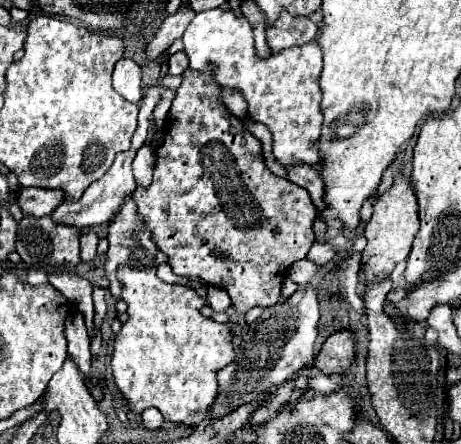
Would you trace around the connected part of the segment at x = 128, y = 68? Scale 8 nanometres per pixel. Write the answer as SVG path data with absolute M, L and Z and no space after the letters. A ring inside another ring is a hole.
M122 58L116 68L114 68L114 76L112 76L112 84L114 90L126 98L128 102L138 104L142 100L142 88L140 88L140 66L134 60Z

